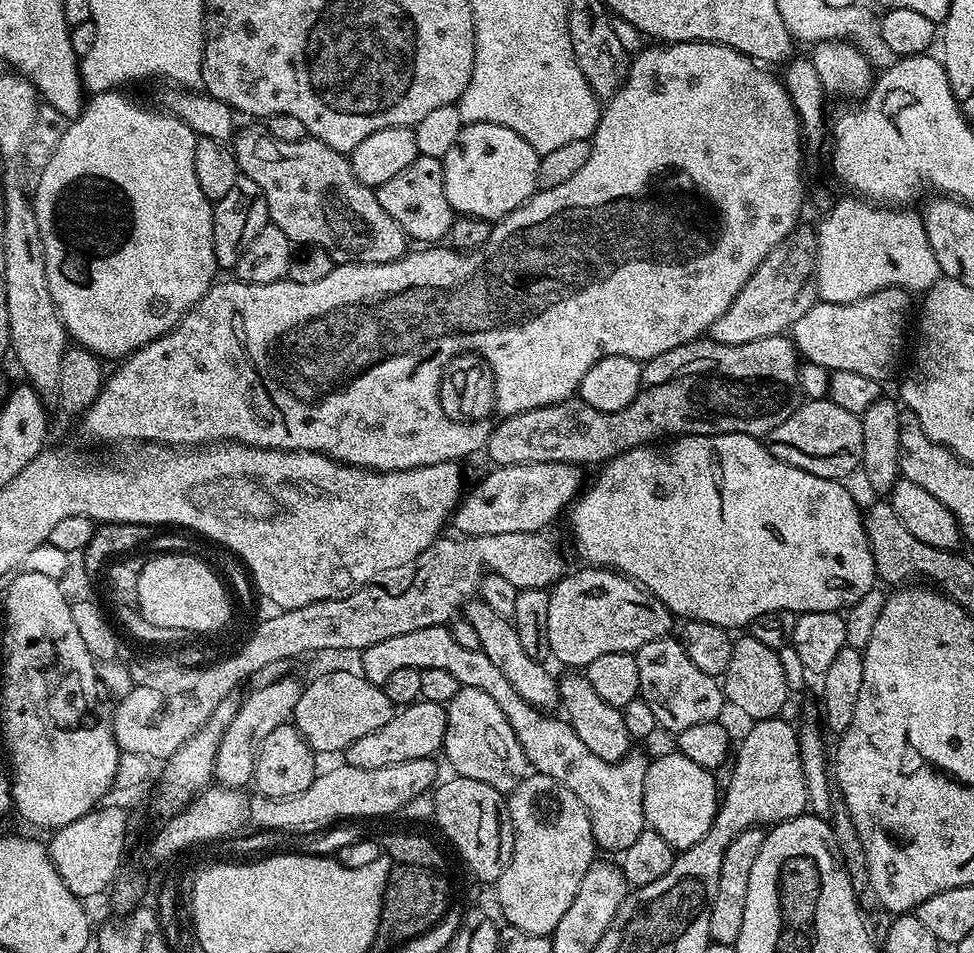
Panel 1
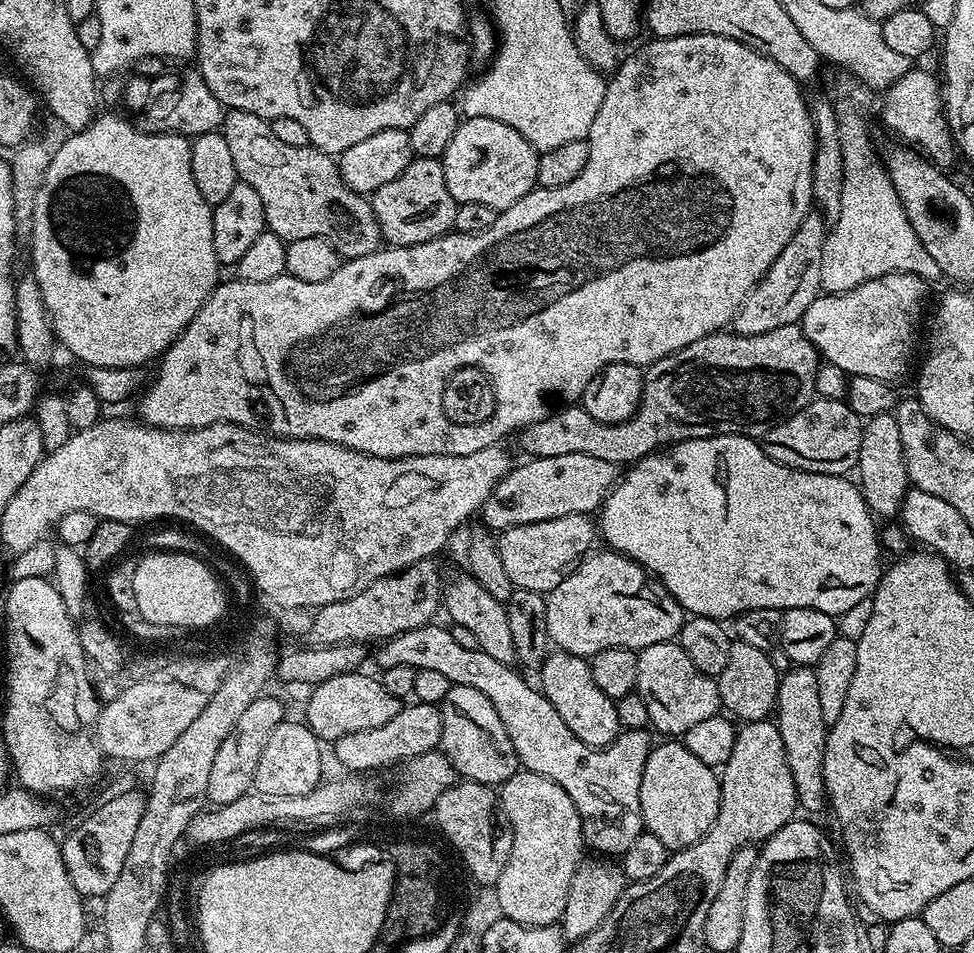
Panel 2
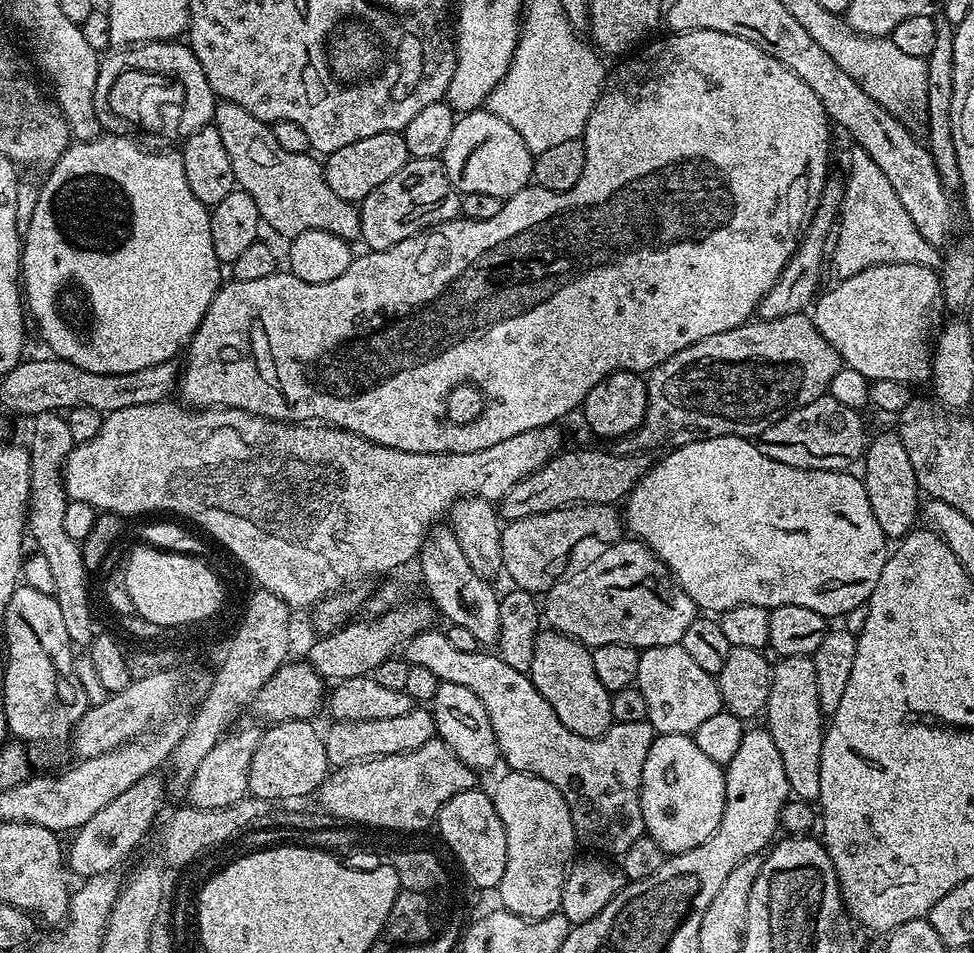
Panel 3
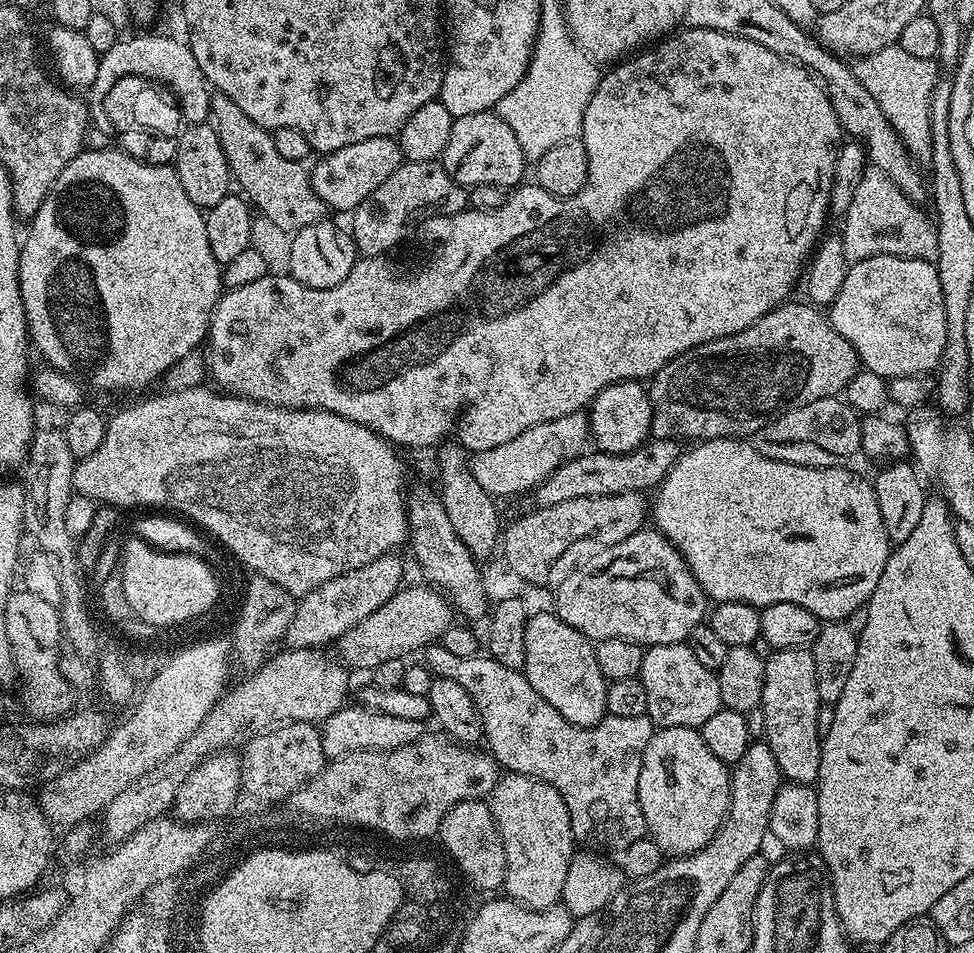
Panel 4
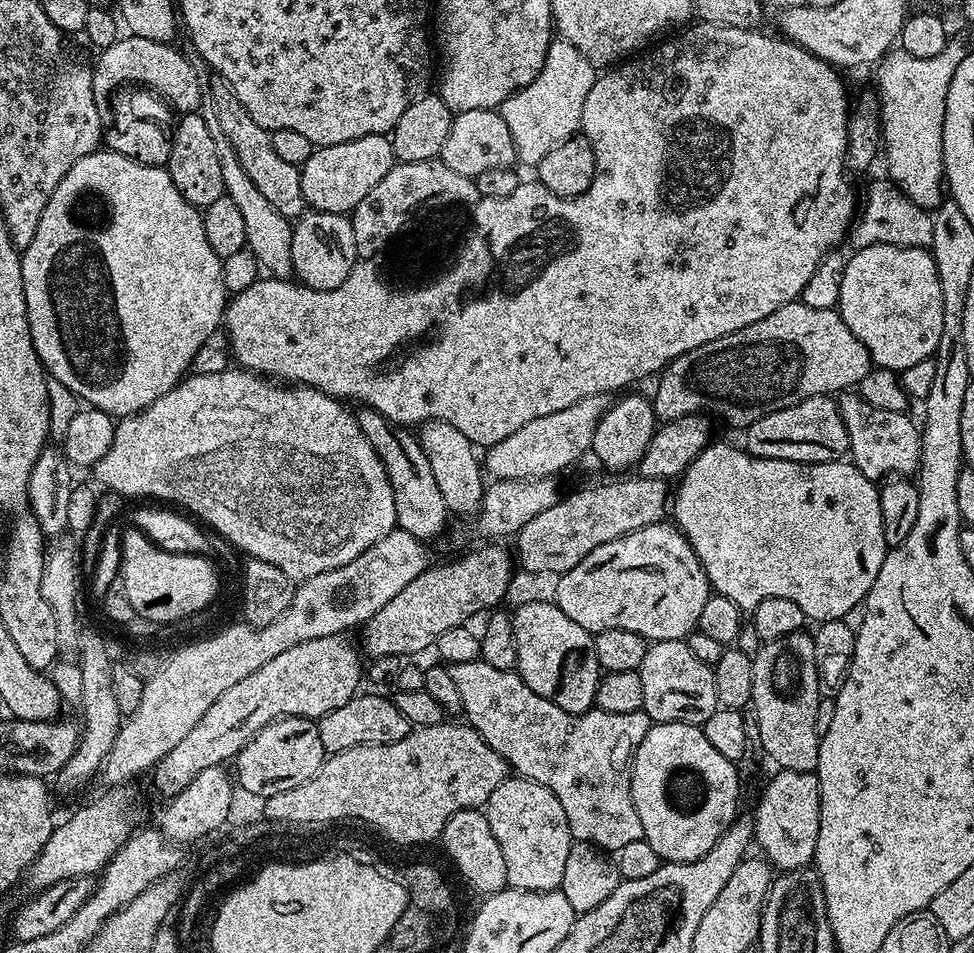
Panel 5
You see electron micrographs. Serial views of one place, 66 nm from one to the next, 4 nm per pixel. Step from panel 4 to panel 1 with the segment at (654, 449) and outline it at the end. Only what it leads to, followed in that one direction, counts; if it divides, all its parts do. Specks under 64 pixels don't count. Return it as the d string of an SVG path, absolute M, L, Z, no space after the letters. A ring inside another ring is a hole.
M534 462L533 464L519 464L493 467L493 472L485 480L480 481L461 495L451 517L451 527L457 528L460 536L489 536L490 534L522 534L523 532L544 532L551 526L552 520L567 513L571 509L577 496L581 495L585 487L585 469L578 464L566 462Z

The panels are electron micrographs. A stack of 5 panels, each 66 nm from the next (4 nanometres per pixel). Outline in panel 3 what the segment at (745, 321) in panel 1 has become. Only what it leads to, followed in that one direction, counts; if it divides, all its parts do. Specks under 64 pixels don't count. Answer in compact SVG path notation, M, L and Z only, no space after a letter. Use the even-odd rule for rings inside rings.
M833 171L828 179L825 180L822 186L822 194L818 198L818 206L814 210L814 218L806 226L796 252L786 262L786 266L776 280L776 284L760 299L758 309L759 319L773 320L786 314L804 312L817 299L818 289L821 287L821 285L819 286L820 275L824 272L824 264L826 268L826 253L830 248L830 241L828 240L829 231L840 219L842 202L846 194L845 179L846 176L843 171Z

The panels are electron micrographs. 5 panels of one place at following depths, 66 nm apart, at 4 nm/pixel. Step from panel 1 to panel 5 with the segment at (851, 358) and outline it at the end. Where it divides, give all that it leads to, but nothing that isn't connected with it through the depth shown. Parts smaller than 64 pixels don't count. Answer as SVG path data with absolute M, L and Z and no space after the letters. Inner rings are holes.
M875 244L855 249L851 254L853 256L849 255L844 265L838 311L842 322L846 322L846 326L850 326L854 338L858 338L862 342L862 346L866 346L873 365L878 368L889 368L891 372L899 374L905 372L910 366L915 366L918 362L935 357L938 338L942 338L942 286L938 282L938 270L934 266L931 251L928 248L903 248L889 244Z

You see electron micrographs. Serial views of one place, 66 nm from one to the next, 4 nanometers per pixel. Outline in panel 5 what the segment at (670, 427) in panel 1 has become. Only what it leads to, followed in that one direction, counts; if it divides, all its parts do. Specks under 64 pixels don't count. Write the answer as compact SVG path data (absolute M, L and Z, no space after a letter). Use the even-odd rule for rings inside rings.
M793 302L774 310L774 314L766 314L766 318L758 322L750 322L750 326L742 326L742 330L734 330L734 334L714 338L714 342L706 342L706 346L698 346L671 360L659 373L655 381L656 393L651 393L650 399L660 422L707 414L725 420L732 428L746 430L758 422L758 418L782 410L785 404L855 389L873 367L866 346L854 338L850 326L842 322L836 308L814 310L814 306Z

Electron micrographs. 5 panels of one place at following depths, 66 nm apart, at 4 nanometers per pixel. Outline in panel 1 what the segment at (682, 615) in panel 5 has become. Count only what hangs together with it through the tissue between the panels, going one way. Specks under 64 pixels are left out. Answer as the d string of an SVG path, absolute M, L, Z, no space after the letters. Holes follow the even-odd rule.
M595 566L581 567L581 572L569 571L562 579L556 581L548 592L550 598L550 615L546 621L546 630L550 638L550 656L554 661L557 660L560 664L569 664L569 669L584 670L590 662L594 662L594 658L598 658L601 654L614 654L615 652L631 652L636 653L642 646L646 646L646 642L654 642L655 640L665 639L669 635L668 632L674 623L672 611L663 604L663 602L653 593L648 592L643 586L637 584L635 580L631 580L629 576L625 576L611 568L598 568Z

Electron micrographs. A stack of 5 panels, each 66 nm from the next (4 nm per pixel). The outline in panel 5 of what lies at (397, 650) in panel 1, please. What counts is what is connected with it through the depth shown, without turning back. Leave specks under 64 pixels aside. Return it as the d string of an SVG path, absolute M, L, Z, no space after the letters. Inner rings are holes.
M482 659L474 662L458 662L448 668L448 673L450 678L454 678L454 686L458 686L458 698L460 699L463 719L479 732L485 742L494 746L494 750L498 750L498 754L502 754L502 758L507 762L509 769L517 777L533 780L542 786L546 786L546 790L550 790L554 794L554 798L558 798L558 802L562 802L562 810L566 813L566 822L572 831L573 841L581 844L592 844L605 853L614 854L622 846L644 839L642 822L638 822L638 810L634 810L634 798L632 797L632 757L636 745L640 743L642 738L646 738L646 734L654 723L643 710L630 714L614 714L593 706L582 714L570 714L566 710L562 710L562 706L554 706L554 702L542 698L542 694L534 694L534 690L530 690L530 686L526 686L524 679L515 671L494 670L494 666L490 666Z

